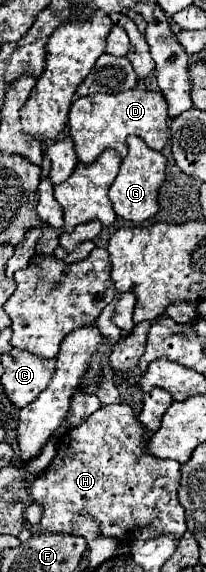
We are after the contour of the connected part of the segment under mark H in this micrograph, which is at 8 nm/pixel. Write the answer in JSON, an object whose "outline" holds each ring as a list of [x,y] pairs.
{"outline":[[[124,403],[104,405],[102,409],[92,413],[92,417],[88,417],[82,425],[62,435],[54,461],[30,485],[32,501],[42,507],[40,531],[72,533],[76,517],[90,515],[94,523],[98,523],[102,535],[114,537],[122,545],[130,545],[134,541],[148,541],[158,535],[172,535],[174,539],[180,539],[186,531],[184,507],[178,501],[182,465],[174,459],[150,457],[150,453],[144,451],[144,445],[144,427],[136,419],[132,407]]]}

